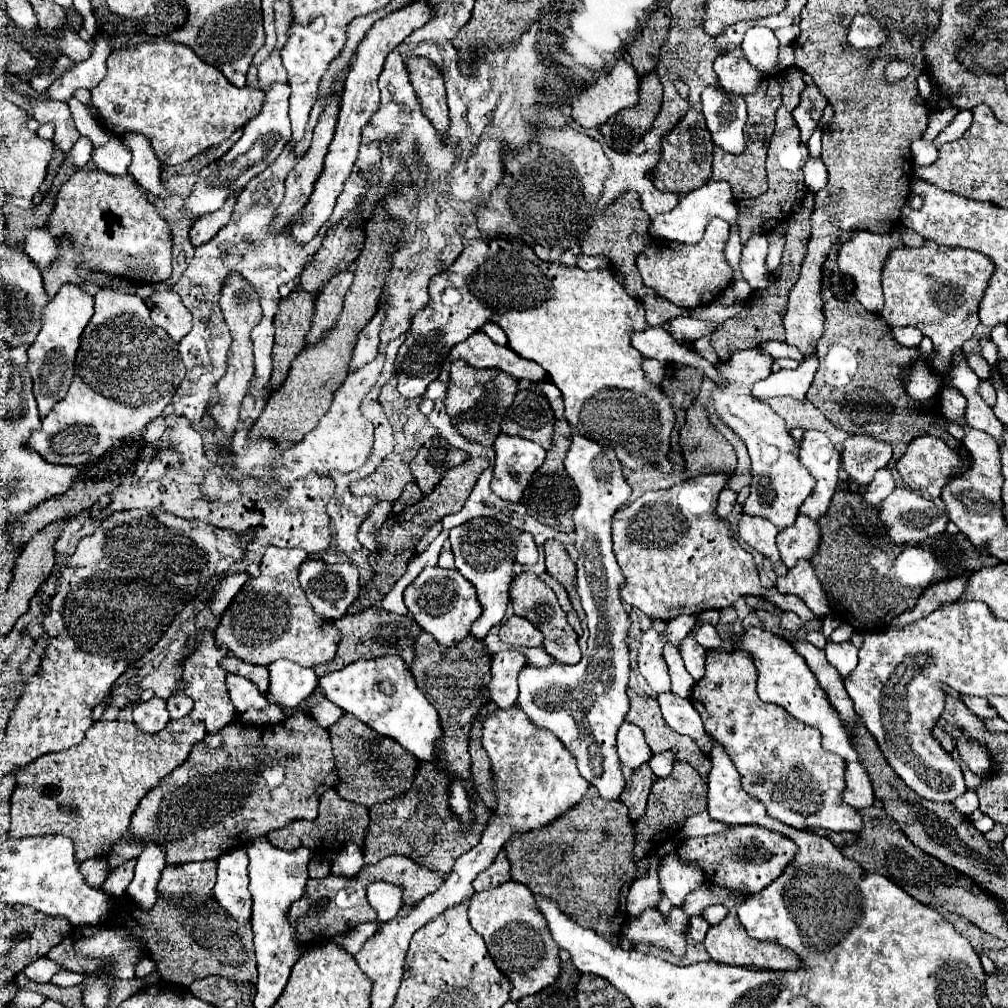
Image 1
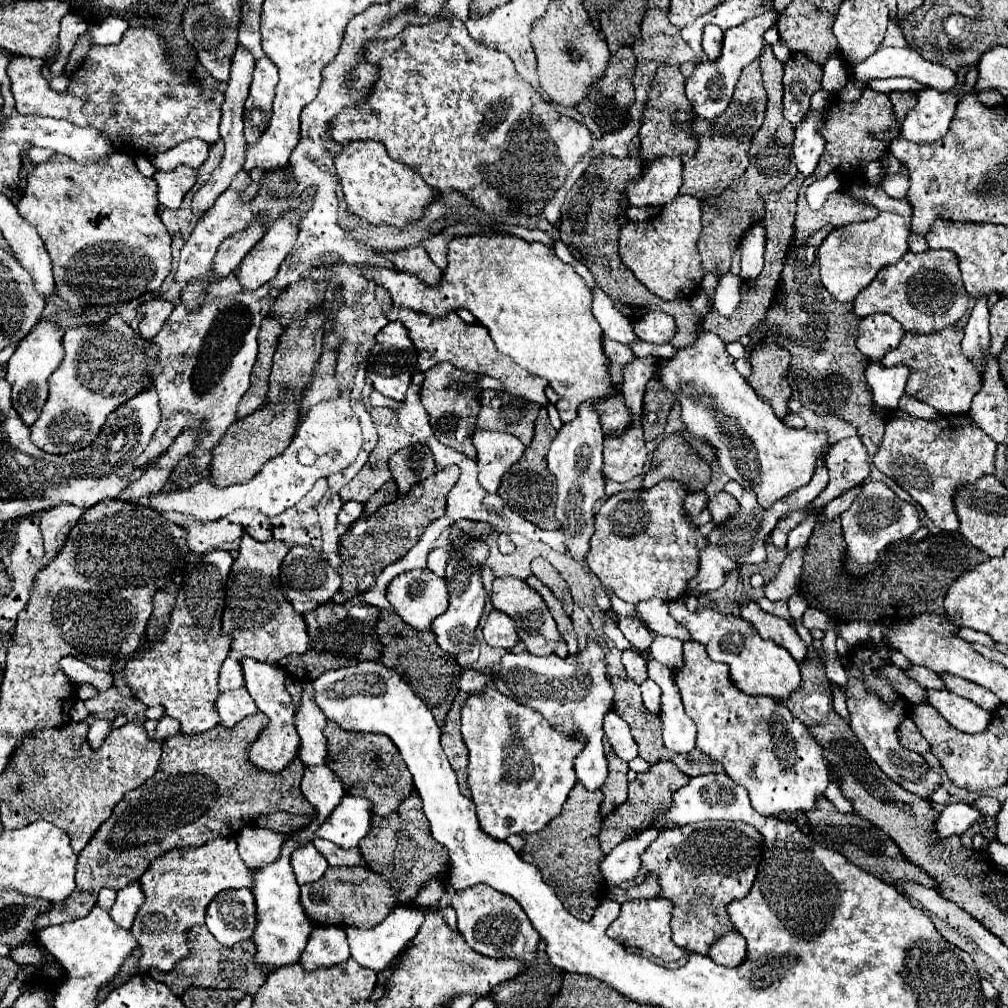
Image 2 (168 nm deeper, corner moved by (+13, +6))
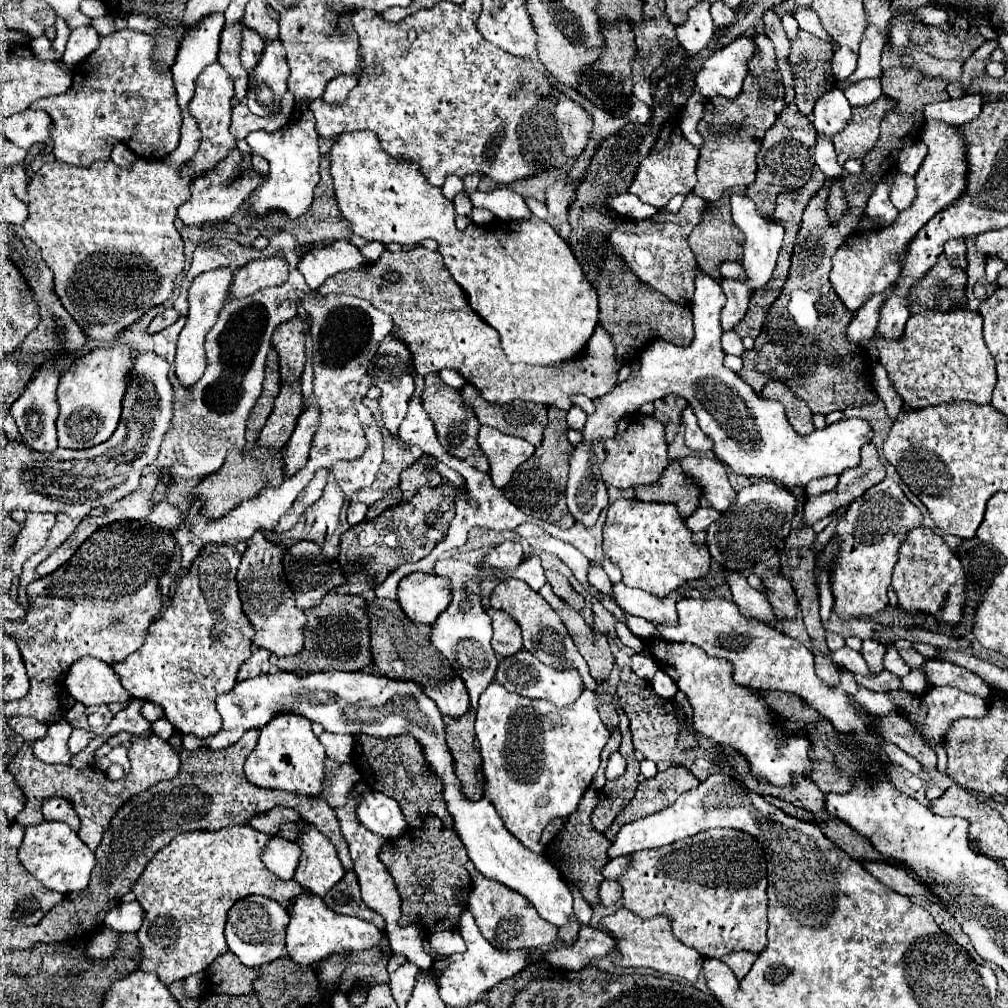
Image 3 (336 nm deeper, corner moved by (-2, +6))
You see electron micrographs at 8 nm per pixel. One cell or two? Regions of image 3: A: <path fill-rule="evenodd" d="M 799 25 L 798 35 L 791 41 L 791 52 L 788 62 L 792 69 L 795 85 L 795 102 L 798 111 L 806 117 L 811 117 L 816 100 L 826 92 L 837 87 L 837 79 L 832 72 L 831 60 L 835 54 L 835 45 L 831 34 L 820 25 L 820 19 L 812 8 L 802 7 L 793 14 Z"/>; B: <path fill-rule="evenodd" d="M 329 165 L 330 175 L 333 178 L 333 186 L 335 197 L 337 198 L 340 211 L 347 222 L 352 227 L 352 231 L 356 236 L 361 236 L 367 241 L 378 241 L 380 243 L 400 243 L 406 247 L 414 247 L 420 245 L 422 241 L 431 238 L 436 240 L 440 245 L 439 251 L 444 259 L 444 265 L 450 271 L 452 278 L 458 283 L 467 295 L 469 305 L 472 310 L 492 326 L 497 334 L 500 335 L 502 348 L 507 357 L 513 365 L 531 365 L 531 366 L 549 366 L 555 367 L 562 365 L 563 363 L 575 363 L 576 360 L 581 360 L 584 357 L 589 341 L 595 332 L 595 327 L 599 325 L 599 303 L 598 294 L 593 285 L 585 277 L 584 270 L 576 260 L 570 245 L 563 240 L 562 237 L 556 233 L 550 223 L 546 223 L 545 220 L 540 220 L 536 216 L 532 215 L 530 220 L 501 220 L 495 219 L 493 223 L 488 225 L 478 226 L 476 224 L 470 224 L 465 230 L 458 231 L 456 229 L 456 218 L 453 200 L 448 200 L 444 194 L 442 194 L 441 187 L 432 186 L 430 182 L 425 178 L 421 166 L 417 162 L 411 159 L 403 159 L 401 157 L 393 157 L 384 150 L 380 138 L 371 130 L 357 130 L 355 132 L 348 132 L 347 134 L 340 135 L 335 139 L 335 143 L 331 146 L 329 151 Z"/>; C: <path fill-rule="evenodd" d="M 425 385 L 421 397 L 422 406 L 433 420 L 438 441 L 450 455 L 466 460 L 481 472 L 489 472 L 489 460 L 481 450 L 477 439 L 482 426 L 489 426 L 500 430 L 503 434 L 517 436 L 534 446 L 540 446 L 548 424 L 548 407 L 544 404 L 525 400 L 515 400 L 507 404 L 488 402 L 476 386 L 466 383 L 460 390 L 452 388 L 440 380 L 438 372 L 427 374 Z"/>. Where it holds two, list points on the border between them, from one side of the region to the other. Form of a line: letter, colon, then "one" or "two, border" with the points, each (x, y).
A: two, border (799, 29), (803, 29), (825, 41), (831, 42)
B: one
C: two, border (461, 389), (463, 399), (475, 412), (475, 417), (482, 425)

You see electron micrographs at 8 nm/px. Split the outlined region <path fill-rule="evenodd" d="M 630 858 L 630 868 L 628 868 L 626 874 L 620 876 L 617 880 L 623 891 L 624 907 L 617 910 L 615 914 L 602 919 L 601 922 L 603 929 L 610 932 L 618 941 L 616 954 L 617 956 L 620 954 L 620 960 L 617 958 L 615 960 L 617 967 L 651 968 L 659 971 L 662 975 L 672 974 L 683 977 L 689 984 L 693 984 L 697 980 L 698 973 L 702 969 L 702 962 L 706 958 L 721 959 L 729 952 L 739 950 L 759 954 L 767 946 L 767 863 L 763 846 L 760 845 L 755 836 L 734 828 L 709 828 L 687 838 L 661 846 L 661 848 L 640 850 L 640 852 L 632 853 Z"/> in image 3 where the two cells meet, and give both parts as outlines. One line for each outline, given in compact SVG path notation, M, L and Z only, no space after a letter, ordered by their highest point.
M709 828L708 830L703 830L703 832L697 832L697 834L688 836L687 838L682 838L681 840L676 840L675 842L661 846L661 848L640 850L640 852L632 853L630 858L630 868L626 871L626 874L620 876L617 880L623 891L622 898L624 907L630 910L630 912L637 914L643 919L660 914L668 916L668 918L672 919L673 934L677 936L678 940L681 940L683 944L696 950L705 959L721 959L724 955L729 954L729 952L739 950L759 954L762 953L763 948L767 946L767 863L763 846L760 845L760 842L758 842L755 836L734 828Z
M623 907L615 914L602 919L601 925L618 941L616 954L617 956L620 954L620 960L617 958L615 960L617 967L651 968L662 975L672 974L683 977L689 984L693 984L697 980L705 958L678 940L677 936L673 934L672 919L668 916L660 914L643 919Z

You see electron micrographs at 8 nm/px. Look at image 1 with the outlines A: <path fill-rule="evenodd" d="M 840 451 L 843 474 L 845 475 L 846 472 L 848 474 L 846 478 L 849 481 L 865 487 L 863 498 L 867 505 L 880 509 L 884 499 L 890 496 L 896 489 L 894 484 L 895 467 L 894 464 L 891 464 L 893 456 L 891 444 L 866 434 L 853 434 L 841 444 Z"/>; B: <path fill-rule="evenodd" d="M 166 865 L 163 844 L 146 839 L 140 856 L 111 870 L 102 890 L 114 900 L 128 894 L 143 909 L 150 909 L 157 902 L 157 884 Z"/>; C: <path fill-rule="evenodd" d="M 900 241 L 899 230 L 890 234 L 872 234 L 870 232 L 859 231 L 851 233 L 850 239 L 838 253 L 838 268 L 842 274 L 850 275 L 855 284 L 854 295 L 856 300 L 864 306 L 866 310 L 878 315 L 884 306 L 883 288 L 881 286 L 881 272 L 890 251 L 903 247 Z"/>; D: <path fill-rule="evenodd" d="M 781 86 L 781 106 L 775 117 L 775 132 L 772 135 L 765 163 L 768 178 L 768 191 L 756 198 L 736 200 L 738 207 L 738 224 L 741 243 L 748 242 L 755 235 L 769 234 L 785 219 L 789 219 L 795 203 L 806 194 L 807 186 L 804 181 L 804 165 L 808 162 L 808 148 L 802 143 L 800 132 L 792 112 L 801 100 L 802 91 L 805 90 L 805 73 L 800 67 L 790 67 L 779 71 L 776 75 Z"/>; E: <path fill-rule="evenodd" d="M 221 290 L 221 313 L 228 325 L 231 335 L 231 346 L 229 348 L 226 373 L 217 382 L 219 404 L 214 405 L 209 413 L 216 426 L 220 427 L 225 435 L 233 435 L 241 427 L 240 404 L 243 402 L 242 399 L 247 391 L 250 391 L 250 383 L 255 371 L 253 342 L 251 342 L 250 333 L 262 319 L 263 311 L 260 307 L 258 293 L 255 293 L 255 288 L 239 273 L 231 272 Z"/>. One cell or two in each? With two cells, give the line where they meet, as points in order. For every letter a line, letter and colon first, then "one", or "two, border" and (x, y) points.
A: two, border (890, 464), (880, 468), (874, 474), (867, 487)
B: two, border (137, 858), (137, 862), (134, 865), (133, 878), (125, 888), (125, 893)
C: one
D: one
E: one

